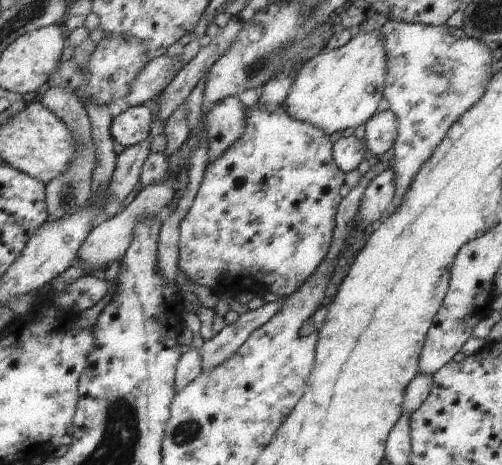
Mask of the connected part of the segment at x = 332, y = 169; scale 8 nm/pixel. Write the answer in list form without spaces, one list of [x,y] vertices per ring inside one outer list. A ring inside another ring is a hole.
[[[257,102],[254,106],[247,107],[246,110],[248,114],[246,132],[217,161],[212,162],[208,166],[203,184],[195,197],[193,206],[180,224],[181,242],[179,245],[180,257],[178,265],[191,282],[207,286],[217,295],[230,294],[235,297],[243,290],[250,291],[256,296],[273,292],[281,298],[288,298],[295,291],[302,288],[306,280],[318,269],[318,266],[322,264],[323,260],[325,260],[327,253],[330,252],[334,230],[336,229],[338,208],[342,202],[339,190],[345,184],[345,173],[341,170],[341,167],[336,163],[334,158],[335,143],[331,142],[331,136],[323,129],[313,126],[311,123],[294,119],[287,112],[285,105],[282,105],[277,110],[268,111],[267,109],[263,109]]]

